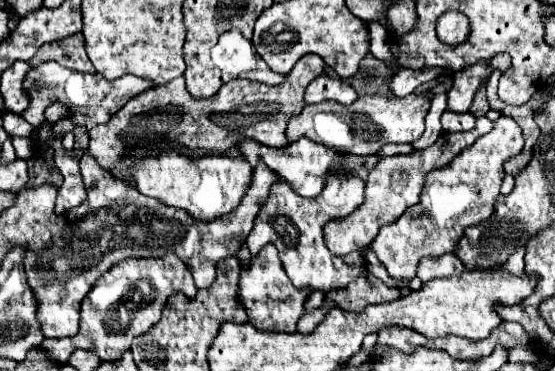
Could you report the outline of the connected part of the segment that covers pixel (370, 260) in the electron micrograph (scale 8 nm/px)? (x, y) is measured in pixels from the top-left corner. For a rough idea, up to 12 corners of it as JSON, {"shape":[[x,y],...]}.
{"shape":[[372,251],[364,255],[367,271],[386,285],[405,288],[409,280],[392,278]]}

